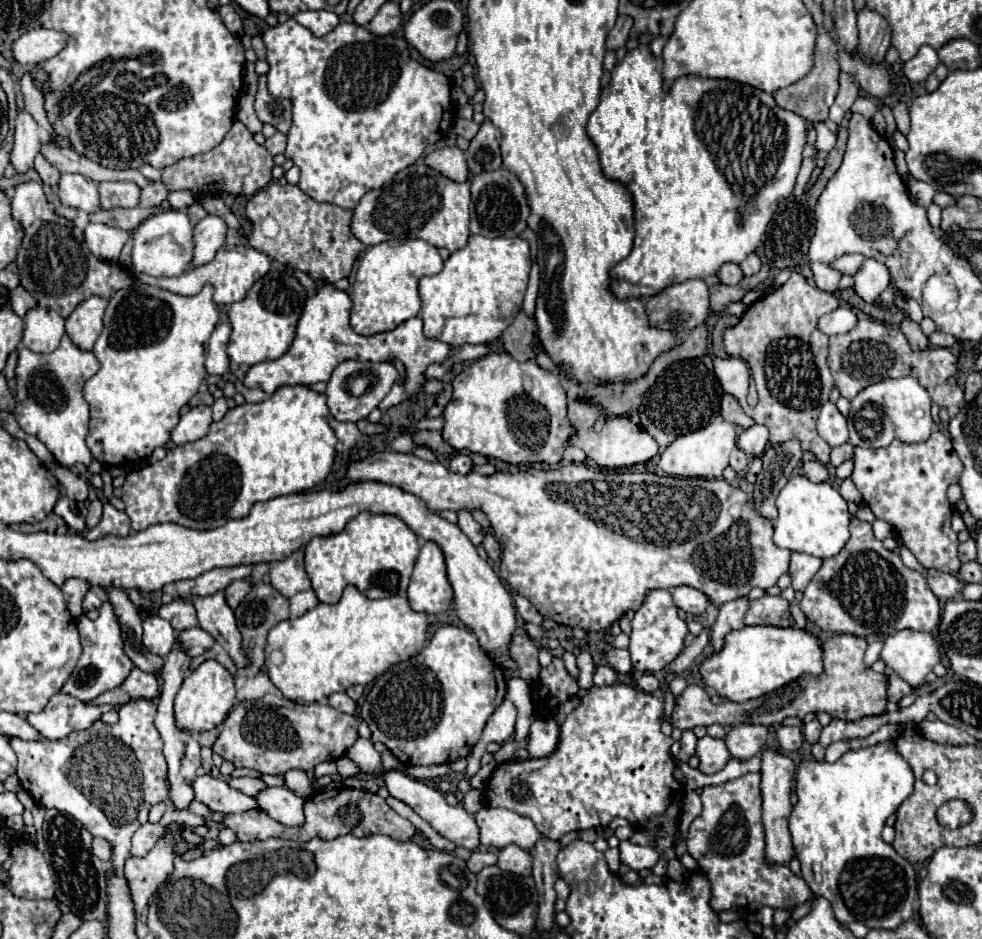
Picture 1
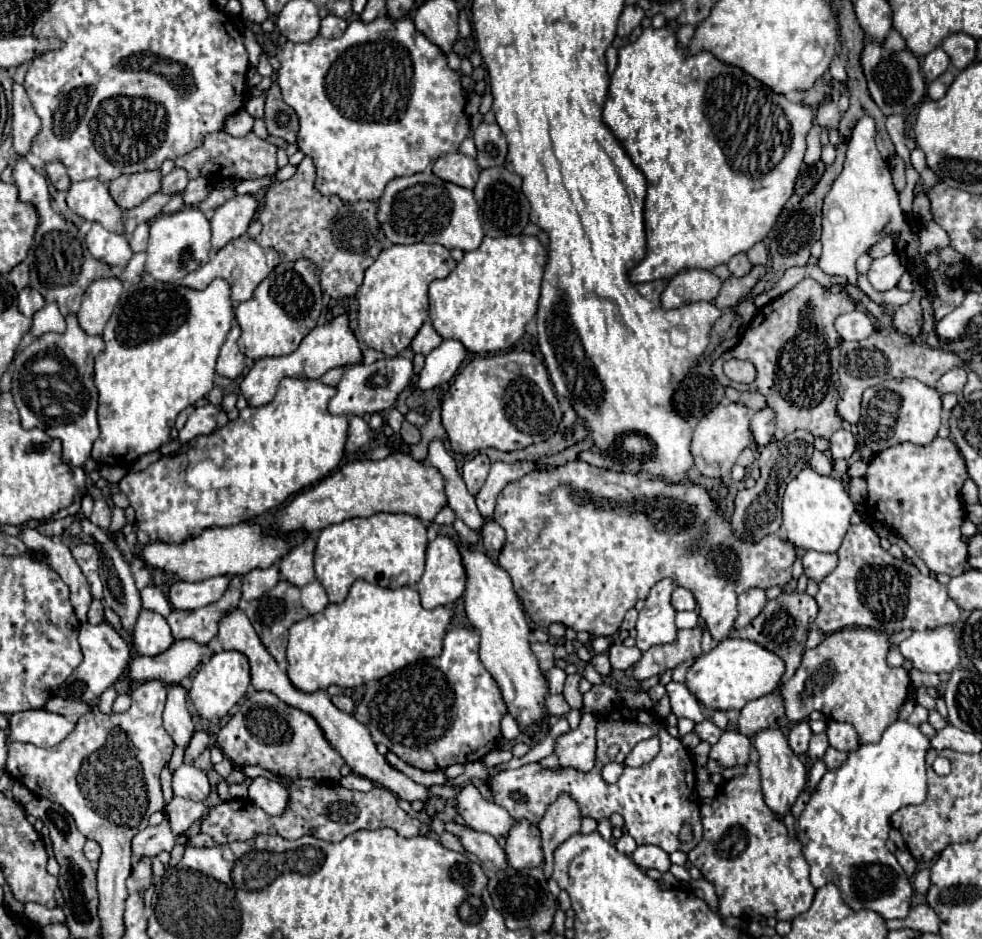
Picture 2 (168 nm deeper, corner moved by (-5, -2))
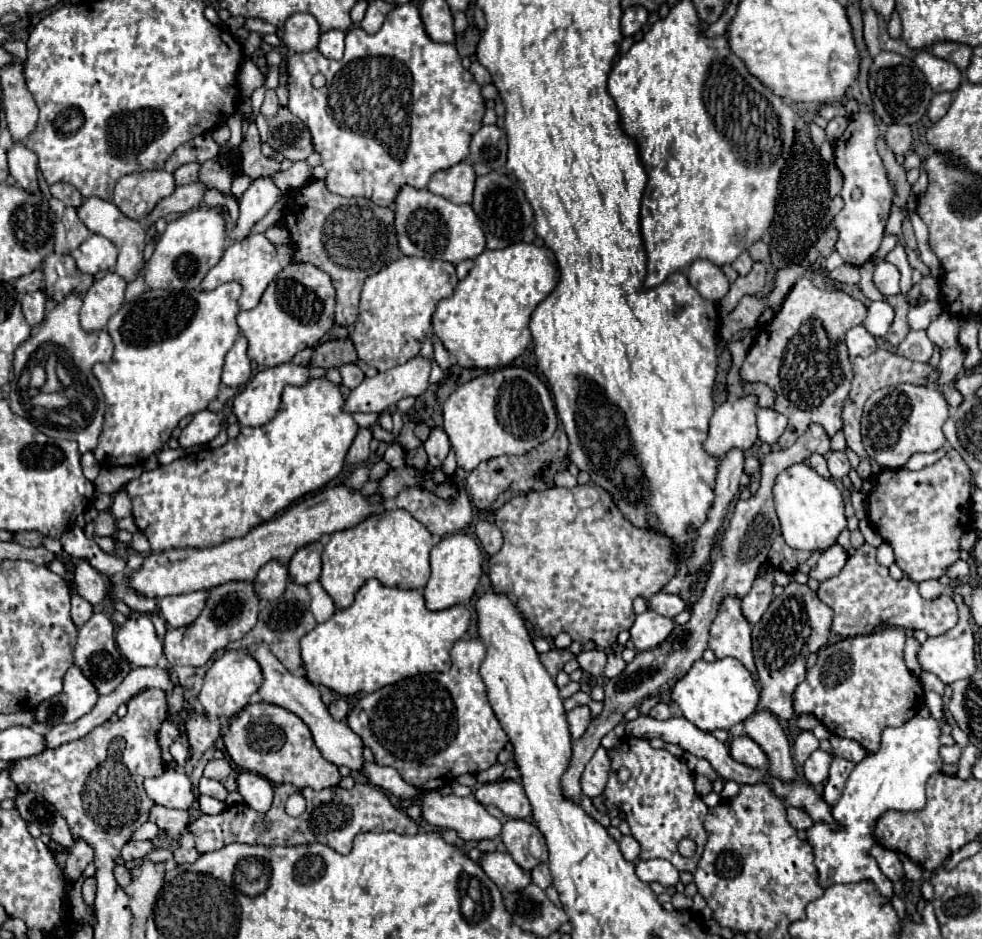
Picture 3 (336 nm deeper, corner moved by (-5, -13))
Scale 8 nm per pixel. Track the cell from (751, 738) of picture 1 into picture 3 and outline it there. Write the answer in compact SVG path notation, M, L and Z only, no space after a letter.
M791 581L785 591L771 601L763 617L753 625L753 653L761 681L759 709L769 709L779 719L791 719L793 691L805 679L805 663L811 653L829 641L833 609L829 609L809 585Z

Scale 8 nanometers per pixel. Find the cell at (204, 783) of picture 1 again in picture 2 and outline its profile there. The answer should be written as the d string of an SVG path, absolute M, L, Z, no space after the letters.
M183 764L173 774L173 792L175 796L205 802L211 794L209 778L203 770L195 768L193 764Z

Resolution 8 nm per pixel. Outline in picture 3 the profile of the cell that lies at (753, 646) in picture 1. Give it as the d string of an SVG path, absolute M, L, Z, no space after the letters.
M725 657L715 659L713 663L697 661L697 665L693 665L693 669L689 669L689 673L673 685L671 699L677 703L683 717L701 731L729 731L735 723L743 723L747 717L755 713L759 703L759 689L751 673L737 659Z

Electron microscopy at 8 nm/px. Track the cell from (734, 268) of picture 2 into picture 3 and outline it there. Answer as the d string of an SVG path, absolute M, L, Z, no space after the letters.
M743 251L743 253L733 261L733 267L737 269L739 275L745 275L745 273L749 273L749 269L753 267L753 259L749 257L747 251Z

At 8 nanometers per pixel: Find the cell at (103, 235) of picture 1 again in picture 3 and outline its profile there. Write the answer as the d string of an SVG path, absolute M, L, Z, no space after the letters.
M91 235L85 239L77 253L75 253L75 263L81 273L95 275L99 271L109 271L117 263L117 247L103 235Z

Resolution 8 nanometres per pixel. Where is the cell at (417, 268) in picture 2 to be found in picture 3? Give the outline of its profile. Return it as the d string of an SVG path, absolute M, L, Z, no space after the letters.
M405 255L369 277L361 293L359 319L351 333L357 357L377 371L387 371L415 357L431 331L431 317L437 303L451 297L455 287L457 275L453 263Z

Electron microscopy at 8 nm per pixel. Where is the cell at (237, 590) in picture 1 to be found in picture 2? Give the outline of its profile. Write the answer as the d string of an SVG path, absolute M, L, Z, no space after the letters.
M271 566L267 570L251 570L249 574L245 574L241 578L243 586L243 600L257 600L261 598L265 592L269 592L277 582L279 582L279 568Z

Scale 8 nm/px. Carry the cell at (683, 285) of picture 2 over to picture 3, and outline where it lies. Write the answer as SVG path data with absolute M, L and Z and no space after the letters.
M697 259L687 267L687 279L689 283L699 289L699 293L705 299L719 301L729 291L729 281L721 267L713 265L707 259Z

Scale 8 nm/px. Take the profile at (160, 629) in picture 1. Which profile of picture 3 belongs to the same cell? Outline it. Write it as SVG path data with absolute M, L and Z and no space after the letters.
M141 615L135 621L125 621L117 629L115 641L121 653L135 667L155 667L163 657L163 643L157 637L155 627L147 615Z

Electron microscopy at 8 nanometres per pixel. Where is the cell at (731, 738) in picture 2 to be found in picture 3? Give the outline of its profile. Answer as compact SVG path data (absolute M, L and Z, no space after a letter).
M747 735L737 737L737 739L731 741L729 747L731 747L731 757L735 761L745 763L745 765L753 765L757 769L761 769L761 767L767 769L769 767L769 759L767 759L765 751L751 737L747 737Z

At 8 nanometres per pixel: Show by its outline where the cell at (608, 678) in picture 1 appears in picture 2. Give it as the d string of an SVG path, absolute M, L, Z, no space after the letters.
M595 654L595 656L591 658L591 664L593 664L593 668L595 668L603 678L607 678L607 676L611 674L611 664L609 664L607 654Z

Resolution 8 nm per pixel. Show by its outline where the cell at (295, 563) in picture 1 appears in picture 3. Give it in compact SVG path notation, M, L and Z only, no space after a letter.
M321 541L301 547L289 561L289 573L293 581L297 581L299 585L309 585L311 581L317 581L321 575L321 553Z

